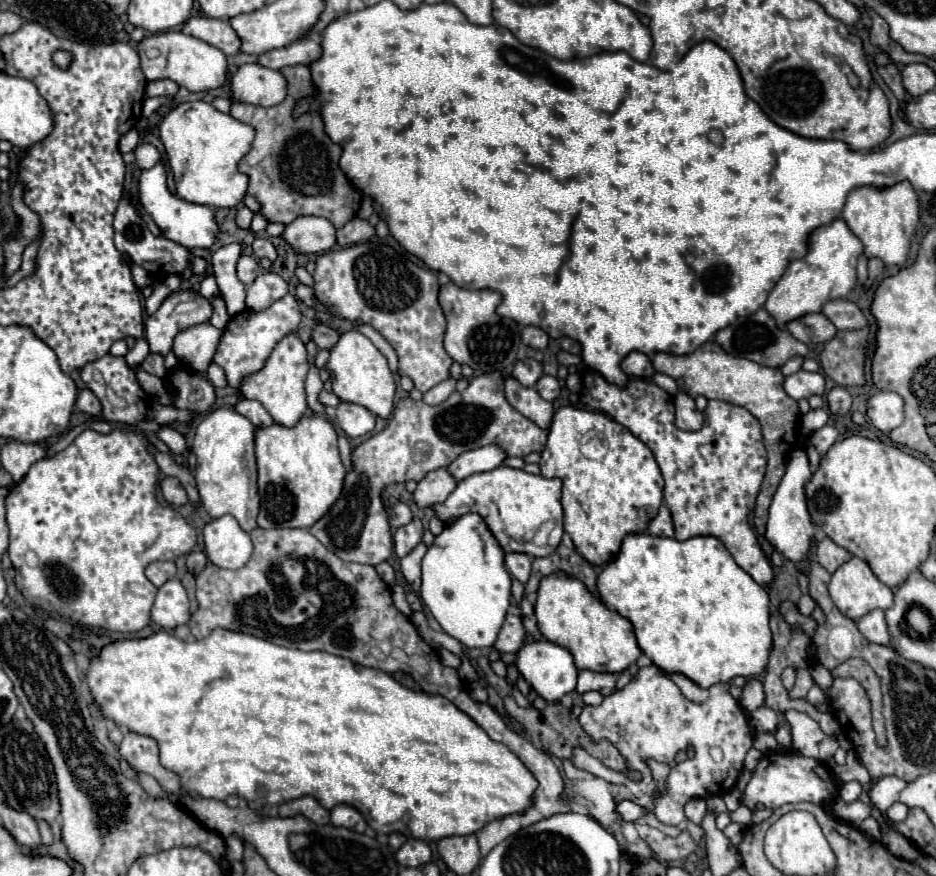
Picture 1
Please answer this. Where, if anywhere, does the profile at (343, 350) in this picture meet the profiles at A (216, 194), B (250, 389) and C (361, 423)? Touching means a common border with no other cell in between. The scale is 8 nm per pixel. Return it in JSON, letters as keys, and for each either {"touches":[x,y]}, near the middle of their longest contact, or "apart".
{"A":"apart","B":"apart","C":{"touches":[360,405]}}

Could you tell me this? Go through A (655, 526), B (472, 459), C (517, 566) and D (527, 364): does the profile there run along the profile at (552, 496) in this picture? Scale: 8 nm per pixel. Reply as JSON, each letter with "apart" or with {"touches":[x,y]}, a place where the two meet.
{"A":"apart","B":{"touches":[479,472]},"C":{"touches":[520,552]},"D":"apart"}

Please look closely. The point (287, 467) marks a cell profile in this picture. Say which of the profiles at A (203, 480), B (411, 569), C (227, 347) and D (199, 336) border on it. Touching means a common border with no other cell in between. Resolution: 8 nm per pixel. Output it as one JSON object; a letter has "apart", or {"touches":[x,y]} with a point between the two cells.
{"A":{"touches":[257,477]},"B":"apart","C":"apart","D":"apart"}

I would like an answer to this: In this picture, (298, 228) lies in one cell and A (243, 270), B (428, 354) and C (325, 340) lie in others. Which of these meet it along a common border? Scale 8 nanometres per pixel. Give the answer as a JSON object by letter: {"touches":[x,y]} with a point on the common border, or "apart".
{"A":"apart","B":{"touches":[325,252]},"C":"apart"}

